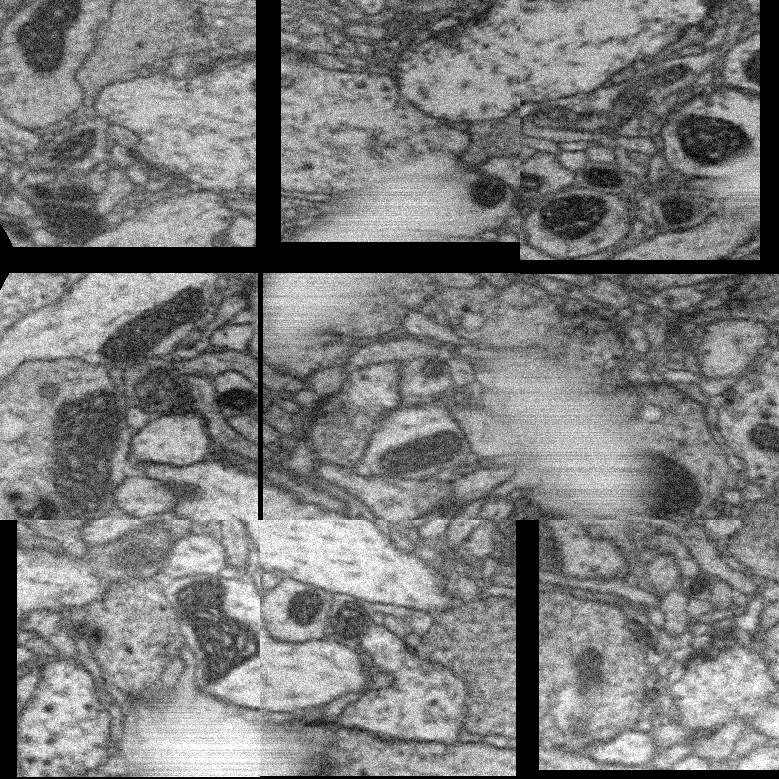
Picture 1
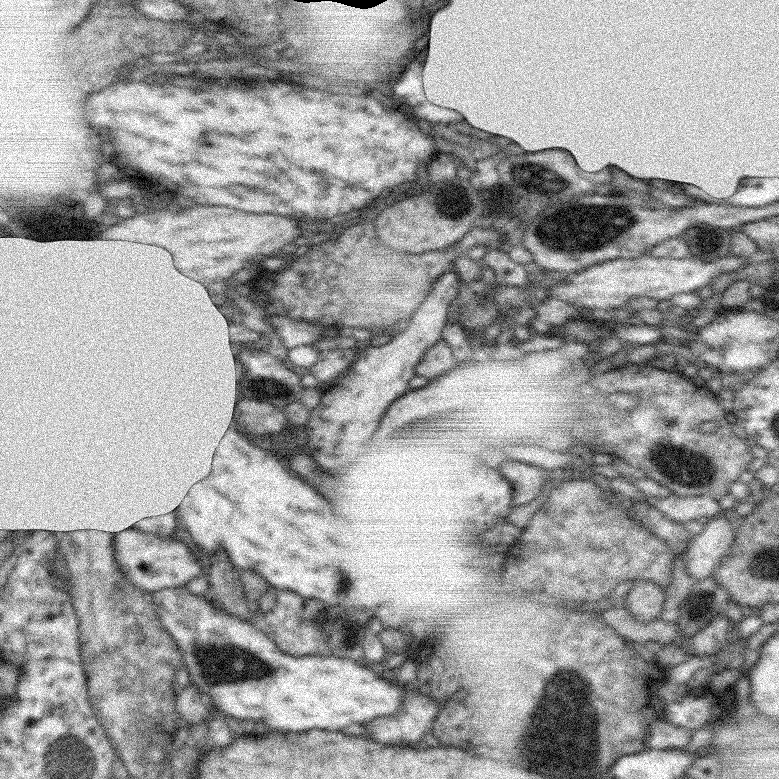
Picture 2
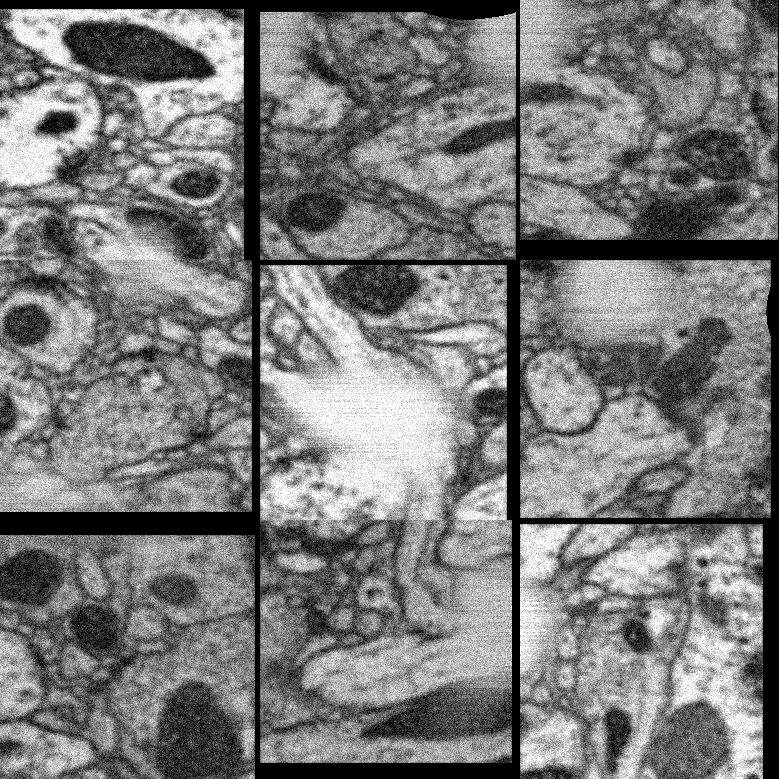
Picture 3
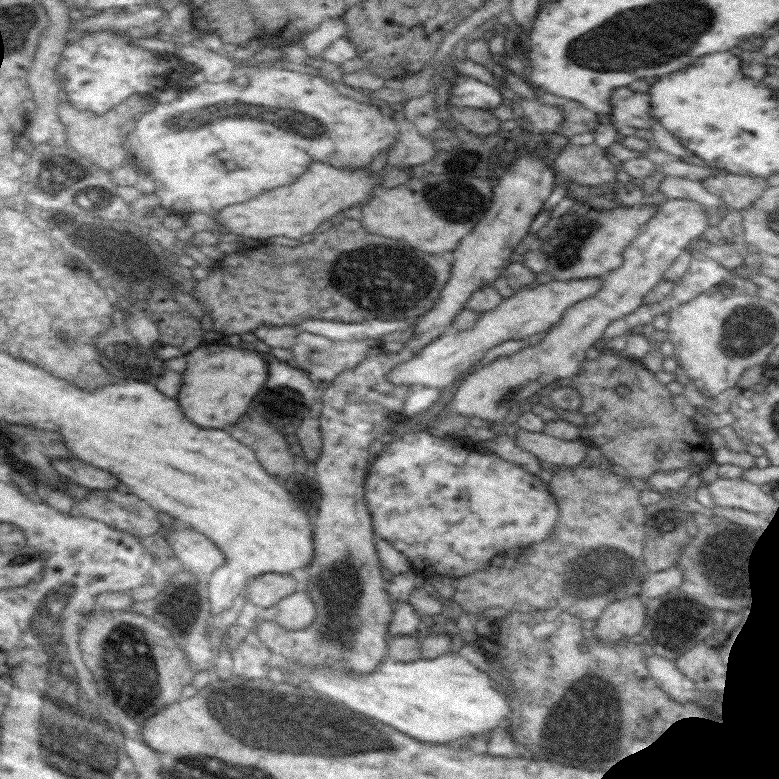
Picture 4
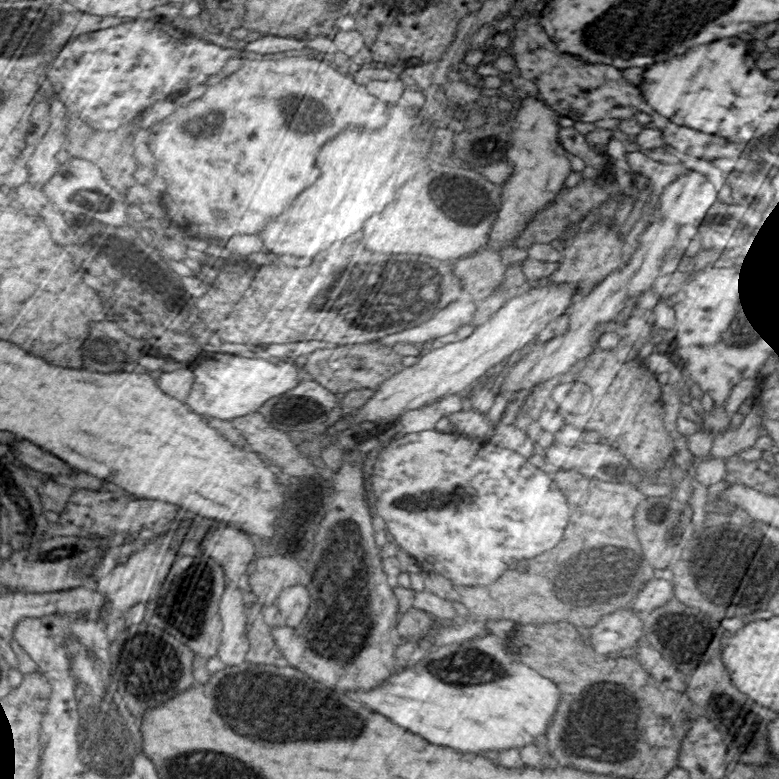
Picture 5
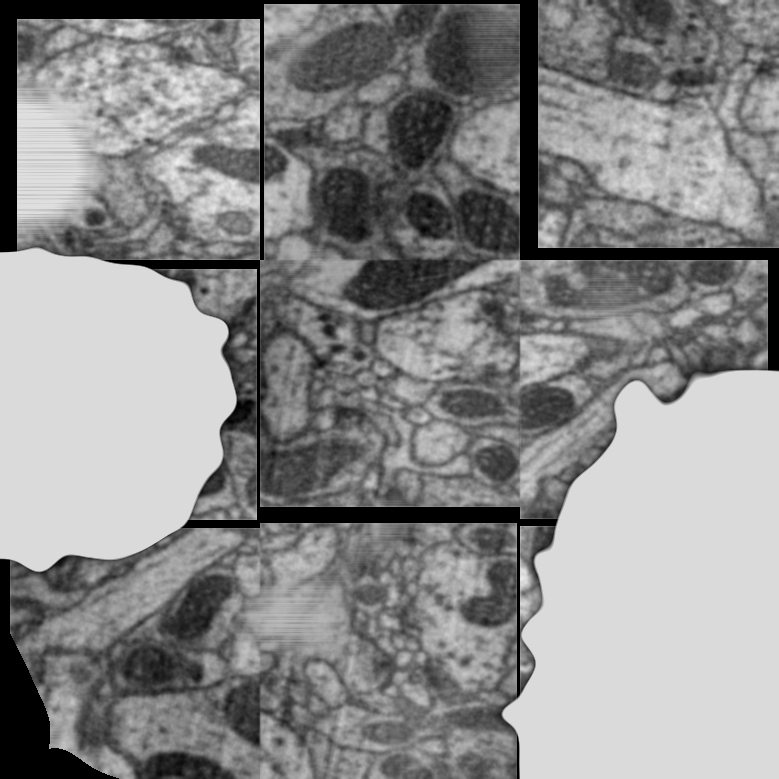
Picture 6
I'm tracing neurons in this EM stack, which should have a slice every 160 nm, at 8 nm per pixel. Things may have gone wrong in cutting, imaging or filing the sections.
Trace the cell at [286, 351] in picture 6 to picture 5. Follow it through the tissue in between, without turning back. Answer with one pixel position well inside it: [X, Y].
[540, 163]

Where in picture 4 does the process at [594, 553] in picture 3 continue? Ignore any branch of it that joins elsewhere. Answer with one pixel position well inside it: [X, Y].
[197, 552]

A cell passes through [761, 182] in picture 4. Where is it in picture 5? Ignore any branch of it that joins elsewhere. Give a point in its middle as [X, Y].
[754, 192]

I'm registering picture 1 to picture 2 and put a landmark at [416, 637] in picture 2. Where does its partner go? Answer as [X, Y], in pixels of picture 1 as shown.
[423, 628]

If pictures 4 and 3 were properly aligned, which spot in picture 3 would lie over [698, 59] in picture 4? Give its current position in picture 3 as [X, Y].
[64, 68]

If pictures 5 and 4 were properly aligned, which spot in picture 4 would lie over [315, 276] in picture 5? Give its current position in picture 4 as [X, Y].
[312, 250]

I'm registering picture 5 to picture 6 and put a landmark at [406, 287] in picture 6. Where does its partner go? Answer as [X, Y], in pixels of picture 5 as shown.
[665, 30]

